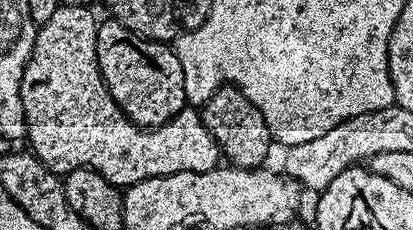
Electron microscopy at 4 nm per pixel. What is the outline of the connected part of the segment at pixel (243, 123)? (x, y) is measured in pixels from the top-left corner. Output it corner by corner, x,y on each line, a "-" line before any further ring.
224,86
201,105
203,124
213,134
222,159
233,168
261,168
268,162
267,155
273,149
273,141
269,134
269,126
261,115
261,110
245,98
240,88

